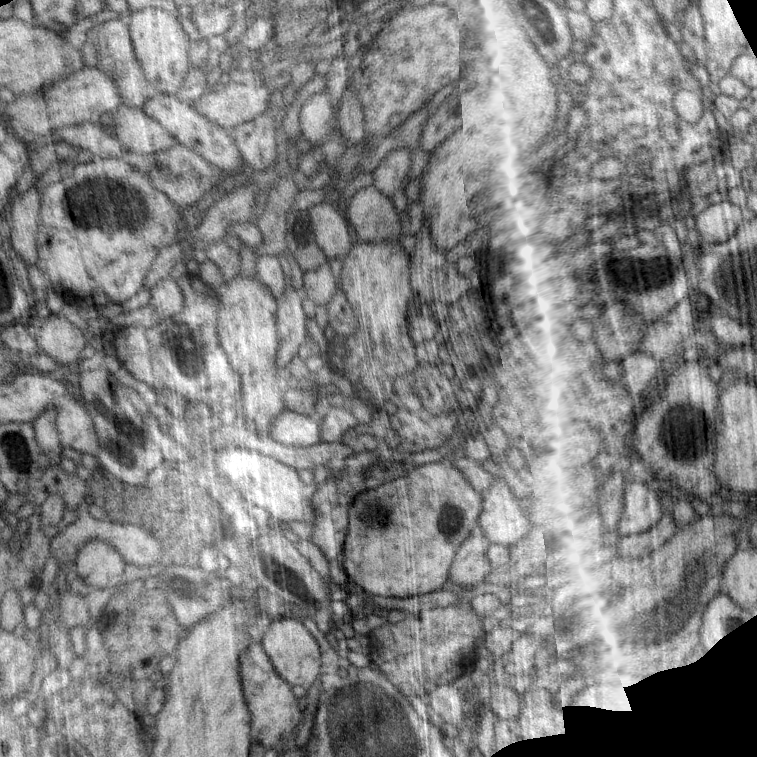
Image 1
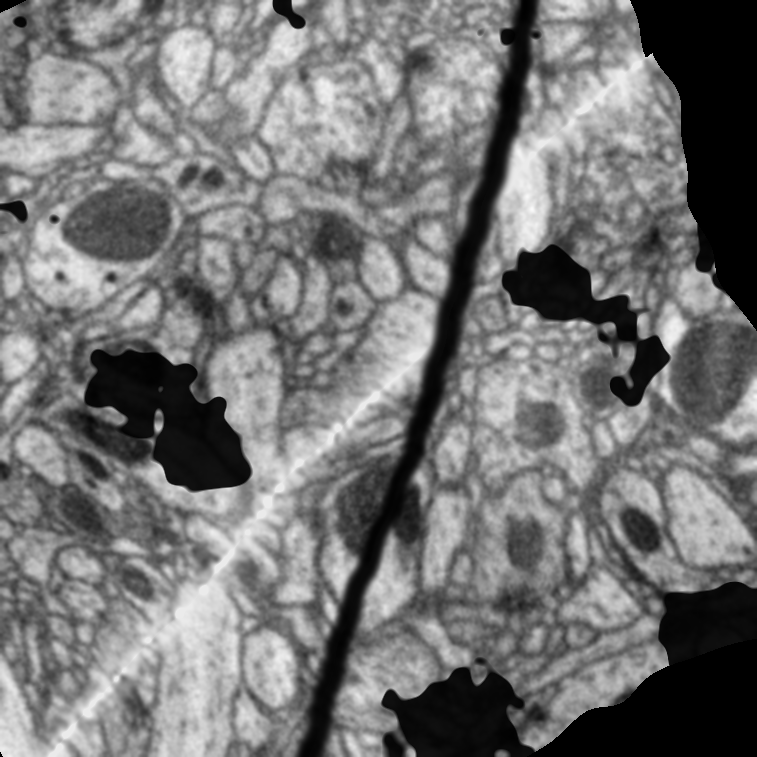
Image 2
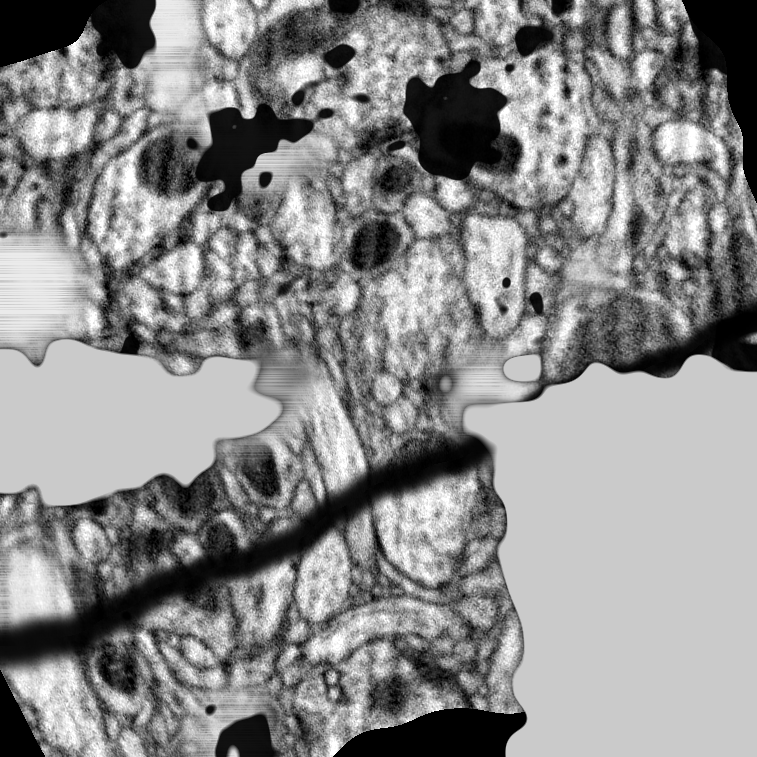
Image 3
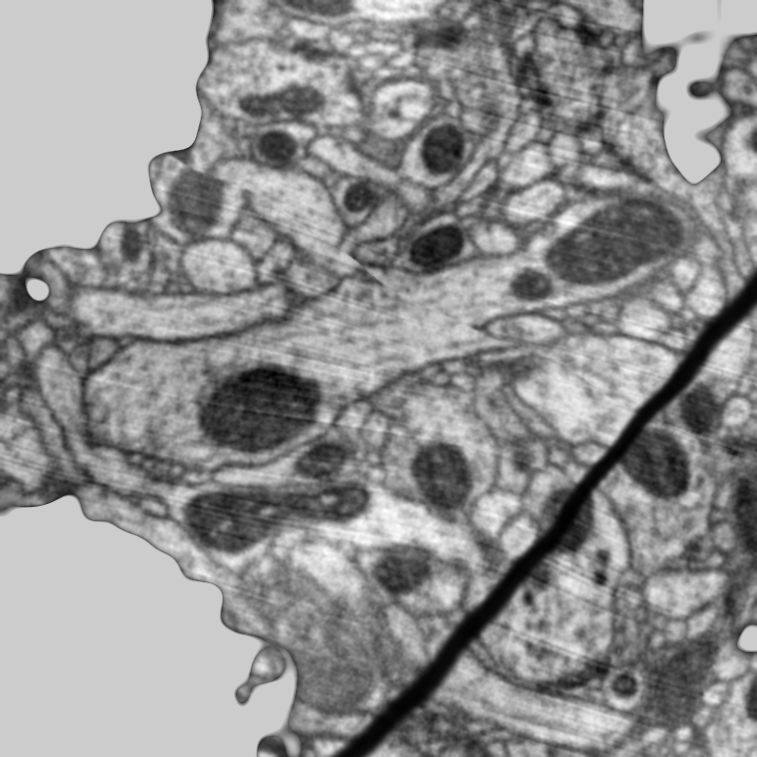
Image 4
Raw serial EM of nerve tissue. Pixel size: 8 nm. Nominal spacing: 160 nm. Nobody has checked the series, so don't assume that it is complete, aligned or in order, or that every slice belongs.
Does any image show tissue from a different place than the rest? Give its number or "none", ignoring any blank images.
none

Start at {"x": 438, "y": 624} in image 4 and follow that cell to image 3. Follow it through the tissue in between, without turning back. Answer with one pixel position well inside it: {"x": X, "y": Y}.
{"x": 593, "y": 189}

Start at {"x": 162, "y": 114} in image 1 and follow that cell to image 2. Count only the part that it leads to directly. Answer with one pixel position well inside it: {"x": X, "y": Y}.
{"x": 252, "y": 155}

